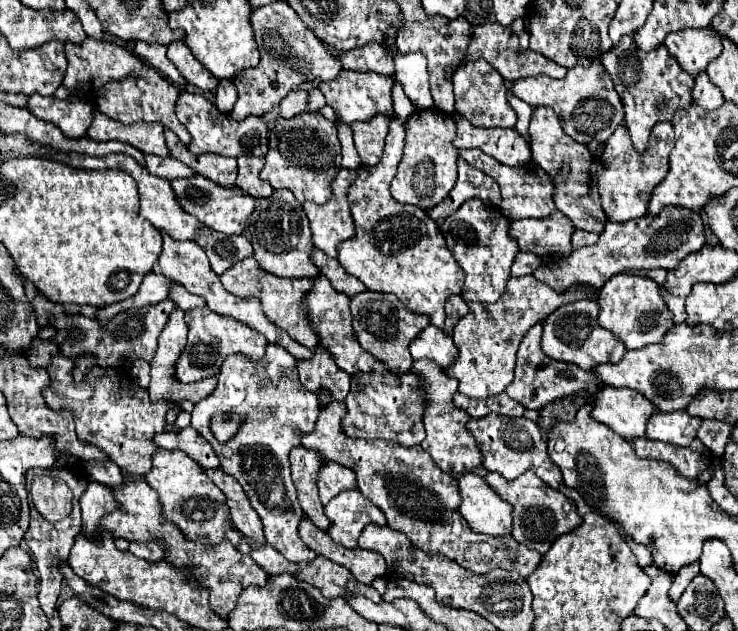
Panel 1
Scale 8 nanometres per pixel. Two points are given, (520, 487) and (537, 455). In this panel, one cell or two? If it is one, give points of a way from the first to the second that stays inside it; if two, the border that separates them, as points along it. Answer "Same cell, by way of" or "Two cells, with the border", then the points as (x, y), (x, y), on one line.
Two cells, with the border (489, 471), (499, 473), (503, 478), (507, 478), (507, 480), (514, 480), (526, 471), (533, 471), (543, 482), (546, 482), (546, 485), (562, 493)

